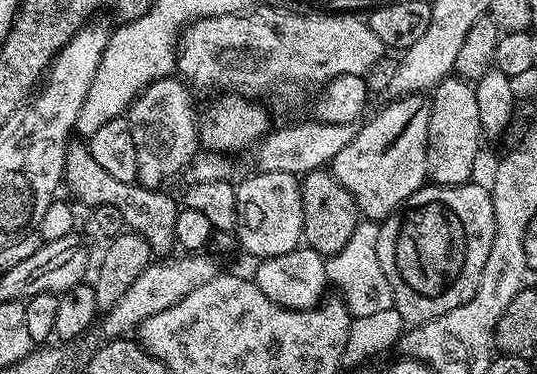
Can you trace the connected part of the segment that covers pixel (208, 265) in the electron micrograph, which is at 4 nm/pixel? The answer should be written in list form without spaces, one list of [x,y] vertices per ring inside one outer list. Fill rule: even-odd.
[[[200,251],[190,255],[179,256],[183,257],[177,258],[176,261],[167,261],[171,259],[156,260],[148,265],[145,271],[141,271],[141,275],[137,275],[133,287],[129,287],[129,291],[125,291],[125,295],[121,295],[120,302],[102,314],[101,325],[103,321],[104,334],[102,336],[104,338],[114,339],[130,334],[130,329],[131,332],[138,330],[139,324],[149,315],[157,315],[157,311],[165,311],[165,307],[171,307],[181,299],[185,299],[185,295],[189,295],[189,291],[197,291],[197,287],[205,287],[205,283],[209,283],[209,279],[220,276],[221,269],[219,269],[218,263],[214,261],[216,258],[210,252]]]

